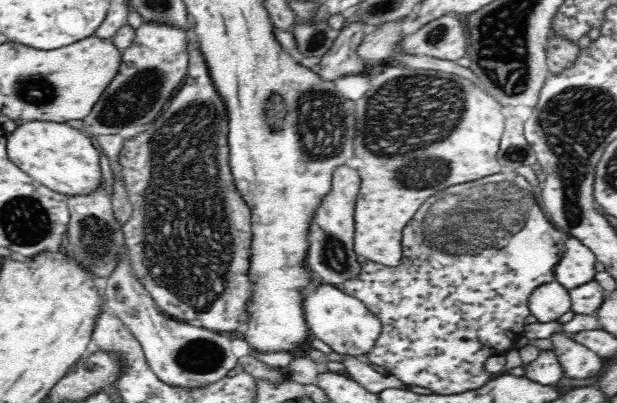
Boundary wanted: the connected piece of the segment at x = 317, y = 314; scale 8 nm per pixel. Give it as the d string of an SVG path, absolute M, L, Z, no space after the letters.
M320 282L318 287L306 296L304 315L312 337L330 345L332 351L340 355L364 358L376 347L376 341L382 333L382 320L370 312L362 301L326 283Z

